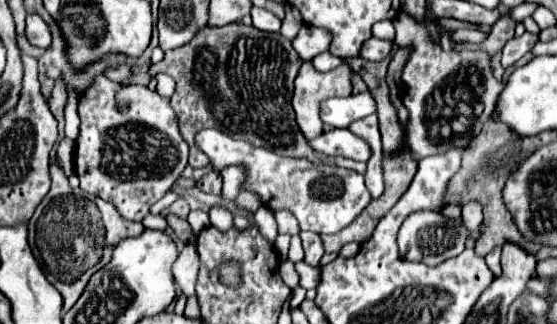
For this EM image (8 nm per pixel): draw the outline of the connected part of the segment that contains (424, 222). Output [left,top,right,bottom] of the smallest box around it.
[398,210,466,266]

